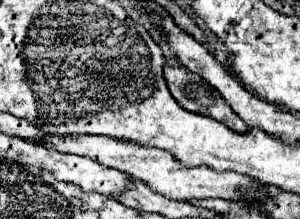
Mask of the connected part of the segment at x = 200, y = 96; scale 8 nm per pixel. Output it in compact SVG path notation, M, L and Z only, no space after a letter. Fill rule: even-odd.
M165 66L165 80L169 92L185 110L219 120L221 124L239 134L247 132L245 122L233 112L233 108L209 82L201 80L201 76L189 72L183 66L173 66L173 68Z

